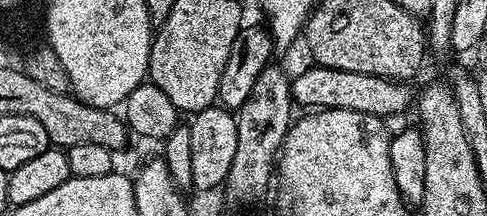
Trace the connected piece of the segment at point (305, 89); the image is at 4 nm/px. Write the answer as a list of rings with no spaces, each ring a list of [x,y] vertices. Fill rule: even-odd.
[[[316,64],[302,74],[293,74],[291,87],[293,100],[301,108],[320,108],[322,110],[338,110],[347,108],[355,112],[367,112],[376,118],[392,119],[392,114],[401,114],[412,107],[415,102],[415,90],[410,83],[396,78],[384,78],[363,72],[347,72]]]

